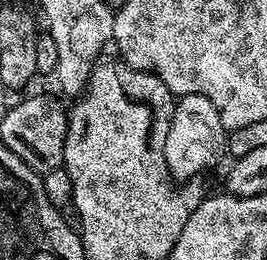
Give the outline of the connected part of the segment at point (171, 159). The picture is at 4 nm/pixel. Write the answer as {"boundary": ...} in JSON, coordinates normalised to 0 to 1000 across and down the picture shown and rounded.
{"boundary":[[[685,365],[659,377],[640,488],[625,504],[618,608],[633,669],[667,704],[749,685],[850,573],[850,504],[820,458],[820,427],[805,427],[805,396],[775,381],[775,365]]]}

